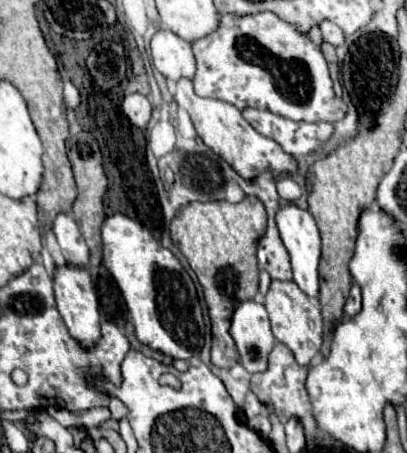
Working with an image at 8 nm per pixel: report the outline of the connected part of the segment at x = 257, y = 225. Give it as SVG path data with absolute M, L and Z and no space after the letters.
M244 197L232 205L228 201L188 203L178 217L172 219L170 235L180 253L194 269L208 305L212 323L212 363L216 367L232 367L238 363L236 345L228 333L230 317L238 303L258 293L258 261L256 245L266 231L266 209L258 199Z

